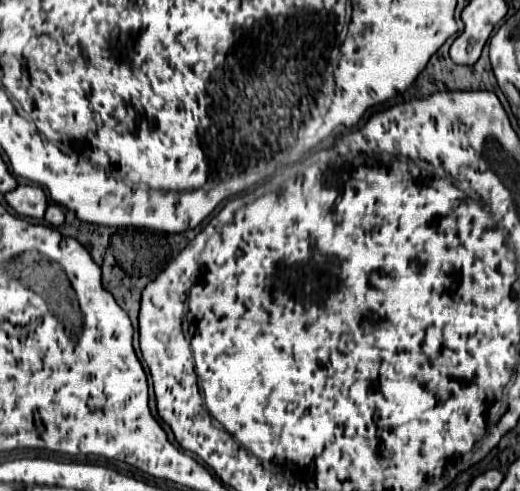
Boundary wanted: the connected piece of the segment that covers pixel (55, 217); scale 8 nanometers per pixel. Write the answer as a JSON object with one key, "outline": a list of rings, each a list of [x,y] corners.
{"outline":[[[51,203],[51,205],[47,207],[47,211],[45,211],[45,221],[51,223],[51,225],[55,225],[55,227],[59,227],[59,225],[65,221],[65,215],[63,215],[61,207],[57,207],[57,205]]]}

